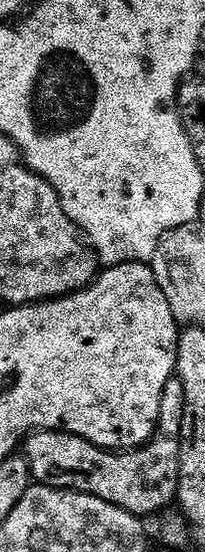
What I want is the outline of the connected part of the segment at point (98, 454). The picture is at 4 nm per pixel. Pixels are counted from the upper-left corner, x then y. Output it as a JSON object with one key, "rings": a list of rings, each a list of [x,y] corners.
{"rings":[[[172,377],[162,392],[162,404],[158,408],[158,424],[152,439],[137,450],[117,452],[103,450],[101,446],[90,444],[77,434],[66,434],[58,430],[41,430],[33,433],[23,443],[22,450],[28,459],[28,467],[33,479],[39,485],[49,486],[55,490],[72,490],[75,494],[98,496],[98,500],[106,500],[118,508],[137,516],[156,514],[168,505],[177,501],[176,490],[180,486],[180,433],[182,432],[182,416],[184,415],[184,397],[179,378]]]}

